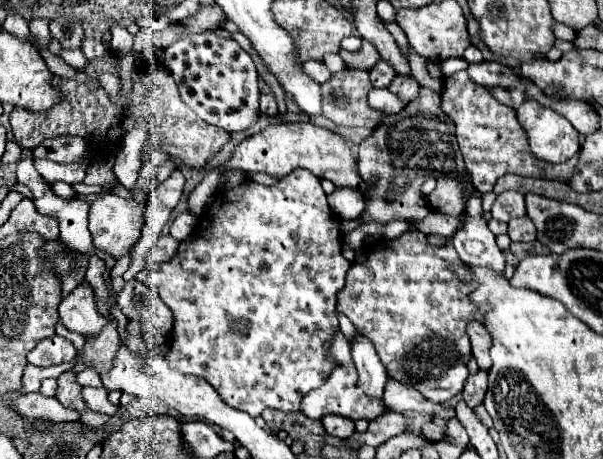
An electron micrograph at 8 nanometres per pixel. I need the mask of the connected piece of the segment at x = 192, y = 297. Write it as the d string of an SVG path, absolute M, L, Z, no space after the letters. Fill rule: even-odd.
M298 169L280 179L274 186L260 186L254 184L252 180L240 184L238 188L217 196L214 204L210 206L210 212L206 218L202 218L198 230L188 236L186 240L180 242L180 248L176 256L168 262L162 262L150 270L150 276L146 280L148 286L156 288L160 292L160 298L164 300L166 306L174 312L174 340L170 346L170 352L166 352L166 360L170 362L172 368L178 368L184 374L192 374L198 378L204 378L210 386L218 390L222 400L230 404L232 408L238 408L242 412L248 412L252 418L260 416L262 410L266 408L276 408L282 412L298 412L300 410L300 400L314 388L320 388L334 370L334 354L330 352L334 332L338 330L338 316L336 316L336 294L344 288L346 272L350 268L350 262L342 256L342 242L340 242L340 220L334 216L326 202L326 194L322 190L321 180L306 169ZM236 326L246 328L246 336L240 336L234 332Z

